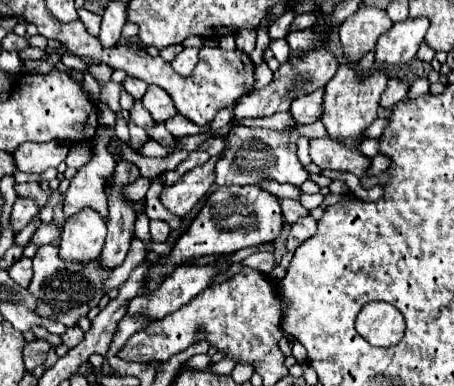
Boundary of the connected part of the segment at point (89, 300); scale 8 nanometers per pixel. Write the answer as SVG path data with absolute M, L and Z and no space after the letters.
M41 246L33 256L33 278L27 290L37 298L37 316L59 320L65 326L75 326L81 316L87 316L91 308L99 304L105 296L103 284L111 276L113 268L105 268L101 260L91 262L77 262L77 260L63 260L59 256L57 246Z

